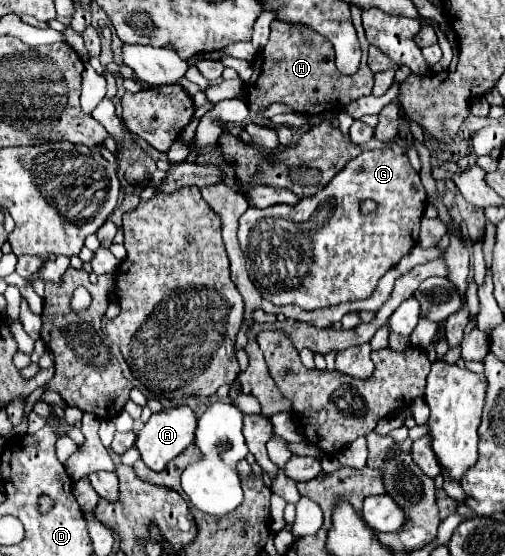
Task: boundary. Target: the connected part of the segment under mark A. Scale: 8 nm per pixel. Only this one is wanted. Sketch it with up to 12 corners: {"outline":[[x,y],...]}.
{"outline":[[189,406],[153,414],[139,430],[141,460],[161,472],[195,440]]}

